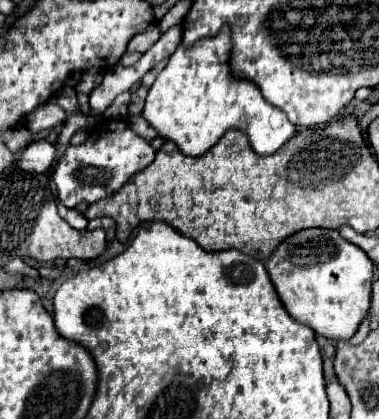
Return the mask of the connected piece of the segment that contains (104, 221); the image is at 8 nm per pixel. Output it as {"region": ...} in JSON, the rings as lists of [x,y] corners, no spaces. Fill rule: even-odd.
{"region":[[[98,218],[98,220],[90,220],[88,228],[90,228],[90,230],[92,230],[92,228],[104,228],[104,230],[106,230],[106,234],[108,234],[110,238],[114,238],[116,222],[114,222],[112,218]]]}

